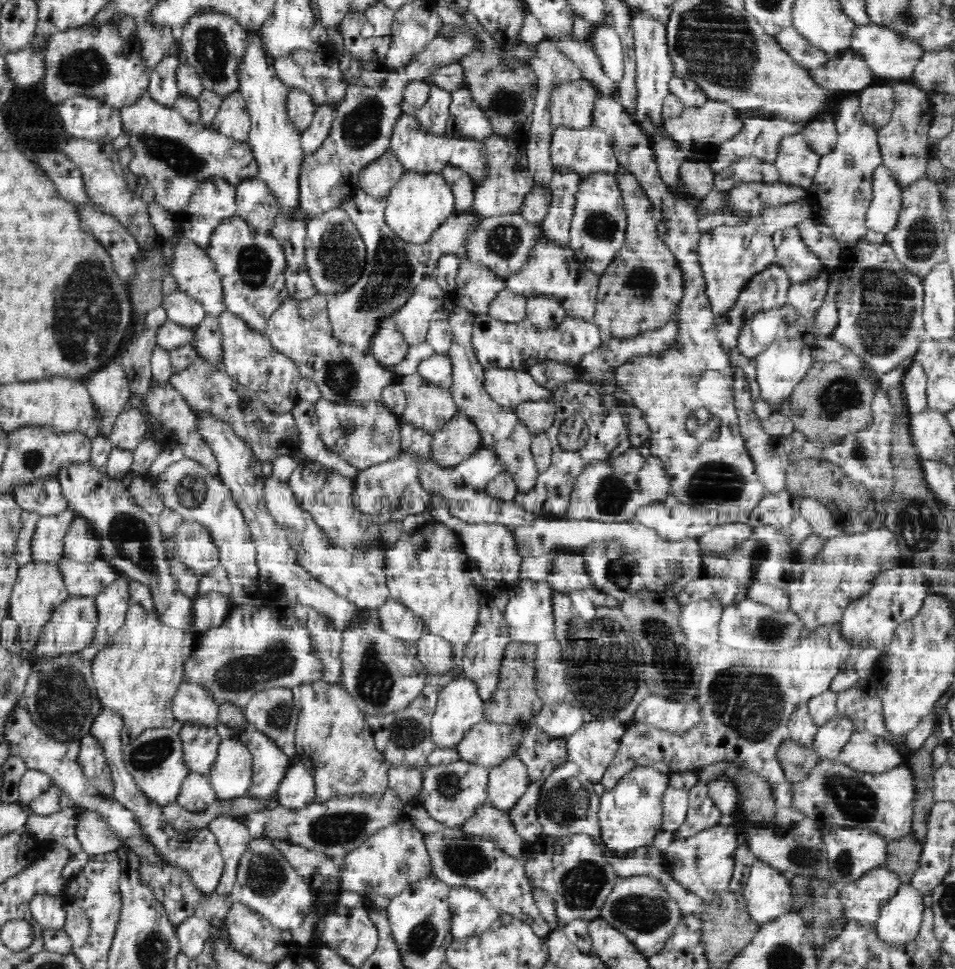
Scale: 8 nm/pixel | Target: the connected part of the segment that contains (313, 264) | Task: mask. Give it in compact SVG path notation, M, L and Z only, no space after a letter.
M342 206L327 210L316 218L310 219L305 216L301 226L306 229L304 233L305 263L318 294L338 294L359 280L366 266L365 244Z

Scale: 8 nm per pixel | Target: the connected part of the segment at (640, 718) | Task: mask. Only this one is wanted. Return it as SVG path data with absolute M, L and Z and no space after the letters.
M652 694L642 699L632 722L651 725L669 734L682 734L697 725L700 719L697 701L672 702Z

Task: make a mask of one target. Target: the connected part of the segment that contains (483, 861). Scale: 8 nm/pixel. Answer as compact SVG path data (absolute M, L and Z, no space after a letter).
M464 832L457 837L448 837L444 833L423 833L423 841L431 860L431 874L440 882L451 888L465 886L479 892L496 911L522 919L533 927L538 936L548 938L550 923L546 922L534 900L534 888L525 875L522 860L504 854L492 841Z

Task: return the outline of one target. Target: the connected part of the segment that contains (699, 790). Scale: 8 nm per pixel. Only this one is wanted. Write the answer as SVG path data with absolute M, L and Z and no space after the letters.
M698 782L694 789L689 791L689 801L686 820L675 831L675 836L688 838L726 822L722 809L709 795L708 785Z

